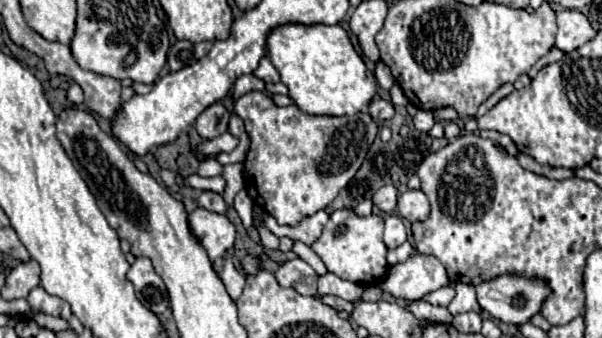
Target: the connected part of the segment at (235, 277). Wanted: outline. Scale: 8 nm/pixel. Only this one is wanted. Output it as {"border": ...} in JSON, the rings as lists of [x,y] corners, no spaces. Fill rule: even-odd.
{"border":[[[230,247],[230,249],[228,249],[228,253],[226,253],[226,257],[224,257],[224,266],[219,273],[219,276],[222,281],[224,281],[226,289],[228,289],[228,295],[236,301],[236,299],[242,295],[246,277],[239,273],[239,271],[235,268],[232,260],[233,257],[234,247]],[[230,269],[232,269],[232,271],[230,271]],[[232,287],[238,287],[238,291],[236,291],[236,289],[234,289],[234,291],[230,291]]]}

